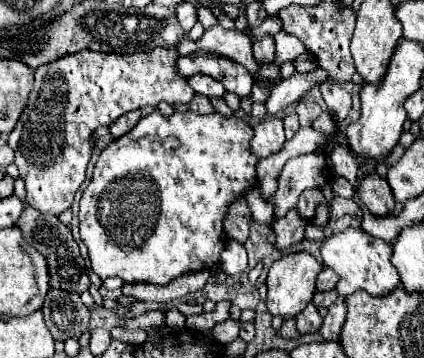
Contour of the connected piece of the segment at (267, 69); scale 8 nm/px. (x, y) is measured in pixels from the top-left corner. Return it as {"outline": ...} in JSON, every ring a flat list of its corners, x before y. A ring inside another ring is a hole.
{"outline":[[260,64,260,69,258,72,257,77,254,78,254,80,259,79,272,79,276,80,276,82,279,82,280,79,280,67,275,66,274,64]]}

